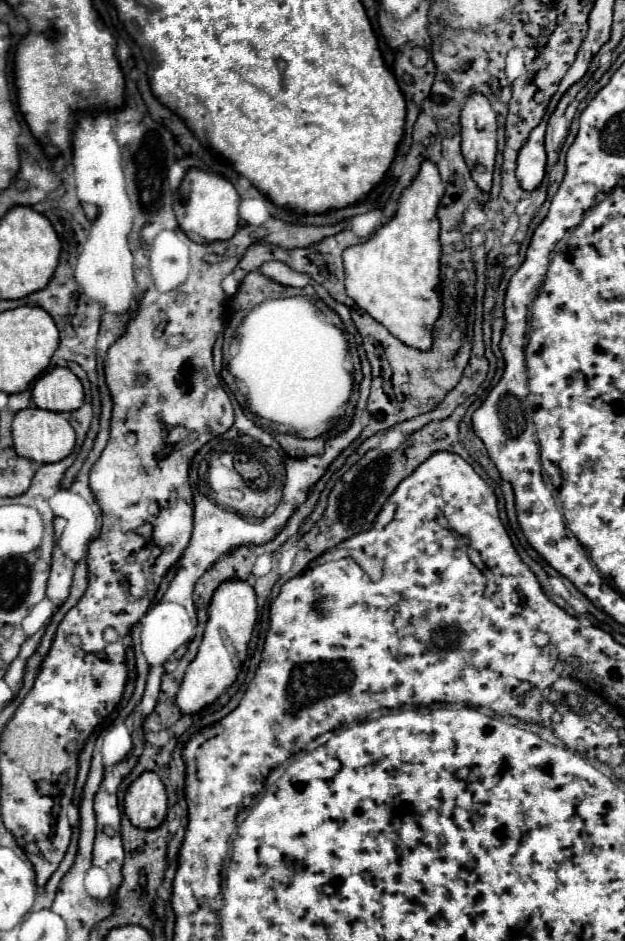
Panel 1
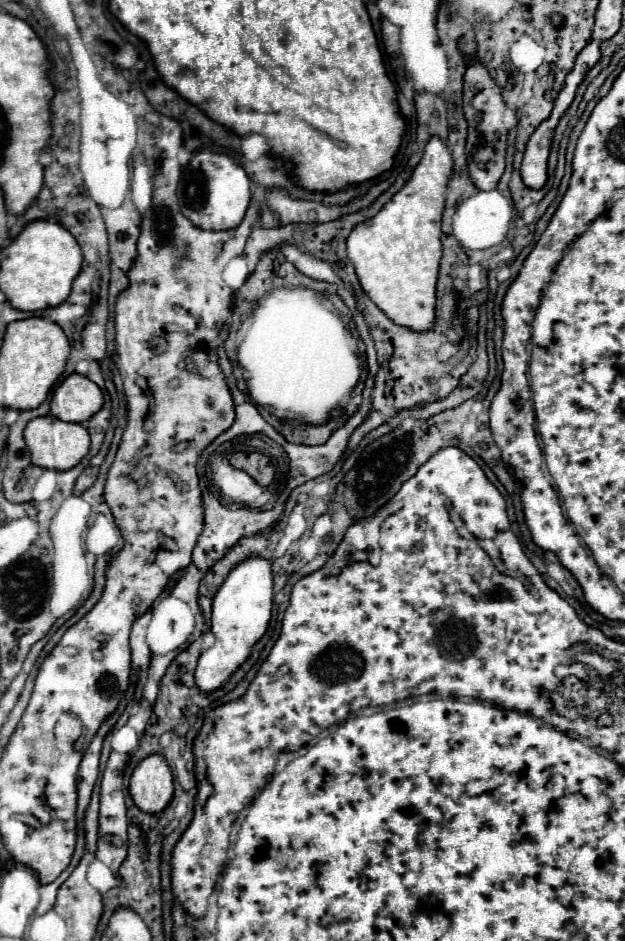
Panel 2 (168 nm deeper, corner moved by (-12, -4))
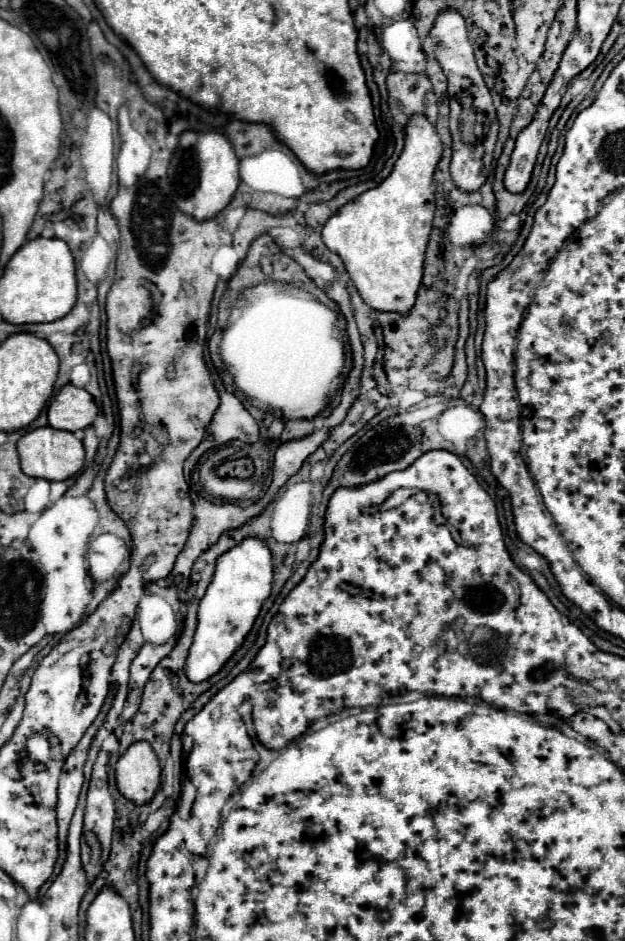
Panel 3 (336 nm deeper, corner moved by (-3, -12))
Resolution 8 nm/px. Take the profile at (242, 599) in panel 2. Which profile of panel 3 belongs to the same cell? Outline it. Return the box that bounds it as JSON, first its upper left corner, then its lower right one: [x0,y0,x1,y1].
[185,538,271,682]

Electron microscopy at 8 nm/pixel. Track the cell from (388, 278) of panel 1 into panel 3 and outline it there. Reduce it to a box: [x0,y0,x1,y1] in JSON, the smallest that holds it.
[323,114,441,316]

